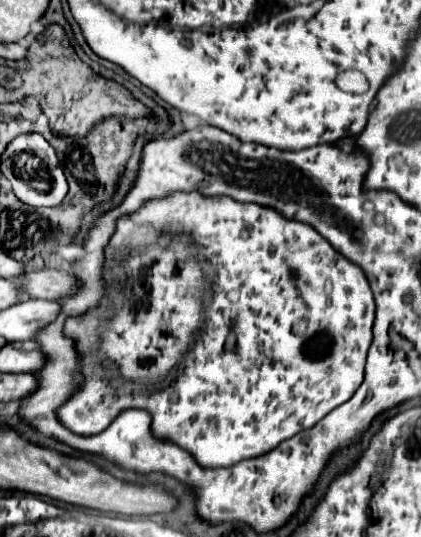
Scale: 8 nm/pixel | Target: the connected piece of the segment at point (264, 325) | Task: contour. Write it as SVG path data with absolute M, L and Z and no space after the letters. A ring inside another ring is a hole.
M175 192L171 196L165 196L163 200L147 200L147 204L149 206L143 206L139 212L119 218L115 234L104 249L105 262L102 277L107 285L106 296L103 294L103 300L99 300L96 308L90 309L79 317L69 317L65 322L63 333L74 341L77 352L83 360L83 388L79 388L79 392L75 392L75 396L71 396L71 400L67 400L63 408L59 408L59 422L63 426L71 428L71 432L79 436L91 436L103 432L103 428L107 428L107 424L111 424L111 420L115 420L119 412L127 408L143 408L151 414L151 434L155 438L169 440L179 448L187 450L201 468L227 468L227 466L235 466L241 460L257 458L275 450L283 440L307 428L313 428L333 408L341 406L355 394L355 390L363 382L363 368L365 368L367 350L371 346L371 328L375 318L373 292L371 286L367 284L367 276L363 276L363 270L357 264L351 264L351 260L335 252L335 248L331 248L331 244L327 244L327 240L323 240L323 236L319 236L319 232L315 232L315 228L311 228L309 224L287 220L285 216L271 212L271 208L257 208L257 204L235 204L231 196L219 196L219 200L207 200L205 196L199 196L199 192ZM177 232L191 236L193 240L175 236ZM205 258L215 268L217 274L215 298L209 304L205 302L205 296L209 294L211 282L203 272ZM116 287L119 287L117 298L111 296L111 288ZM203 328L205 334L199 340L197 334ZM231 331L237 336L237 346L233 352L225 350L226 340Z

